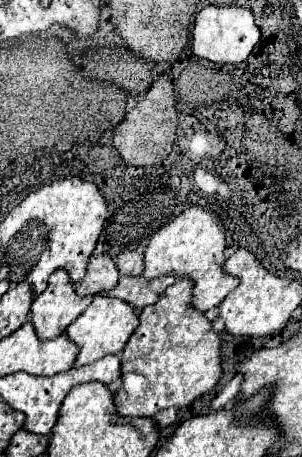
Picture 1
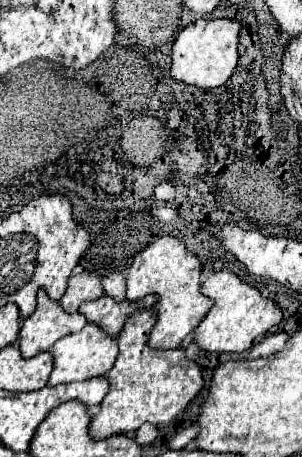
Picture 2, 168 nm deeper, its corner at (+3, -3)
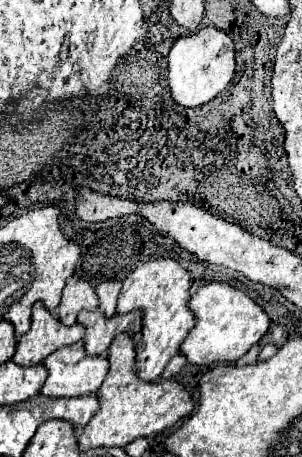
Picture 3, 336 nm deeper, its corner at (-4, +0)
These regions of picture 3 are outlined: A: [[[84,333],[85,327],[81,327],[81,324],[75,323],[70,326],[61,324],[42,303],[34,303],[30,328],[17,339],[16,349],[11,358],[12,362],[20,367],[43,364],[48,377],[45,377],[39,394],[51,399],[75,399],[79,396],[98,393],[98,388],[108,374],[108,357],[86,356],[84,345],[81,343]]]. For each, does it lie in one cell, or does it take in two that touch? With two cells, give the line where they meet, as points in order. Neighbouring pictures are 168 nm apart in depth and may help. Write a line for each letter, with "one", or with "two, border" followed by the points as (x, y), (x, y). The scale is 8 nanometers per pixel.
A: two, border (80, 342), (76, 341), (70, 346), (54, 351), (43, 360), (43, 363)

